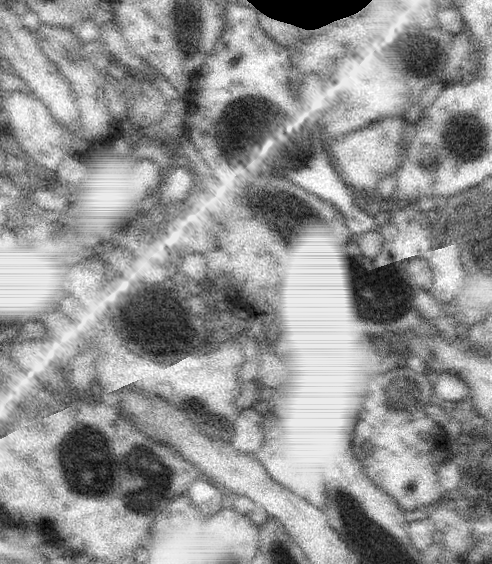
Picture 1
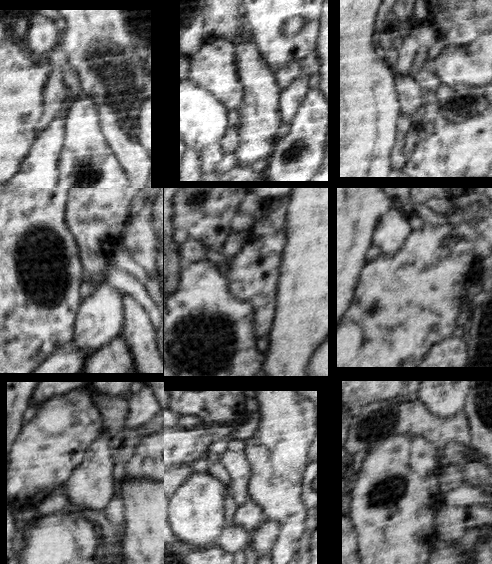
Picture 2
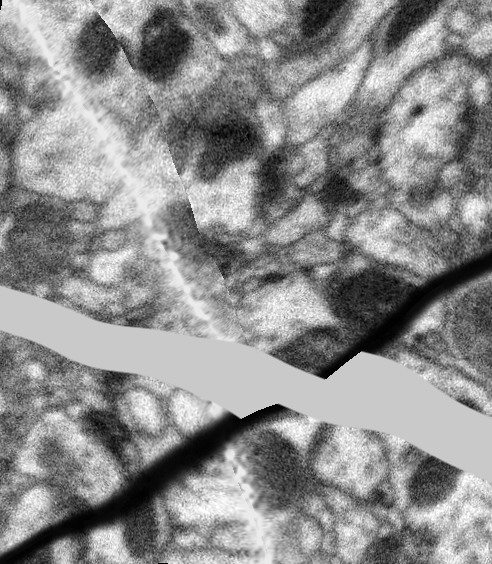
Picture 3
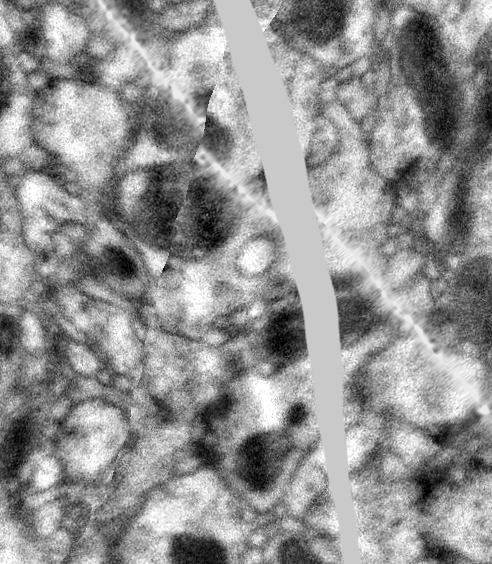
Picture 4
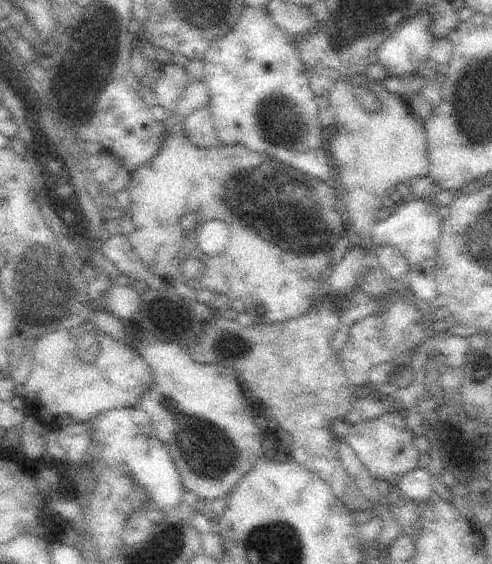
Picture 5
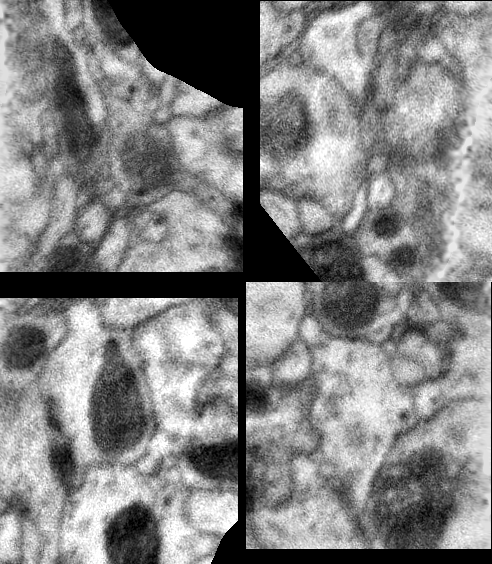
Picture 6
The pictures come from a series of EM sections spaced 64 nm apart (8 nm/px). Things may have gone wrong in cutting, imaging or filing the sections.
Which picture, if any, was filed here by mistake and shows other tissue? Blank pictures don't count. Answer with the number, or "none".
2

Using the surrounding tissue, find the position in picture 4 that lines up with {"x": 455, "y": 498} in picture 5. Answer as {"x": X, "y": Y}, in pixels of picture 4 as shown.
{"x": 10, "y": 491}

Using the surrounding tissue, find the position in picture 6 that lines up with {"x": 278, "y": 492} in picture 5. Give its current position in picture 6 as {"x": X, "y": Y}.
{"x": 99, "y": 502}

